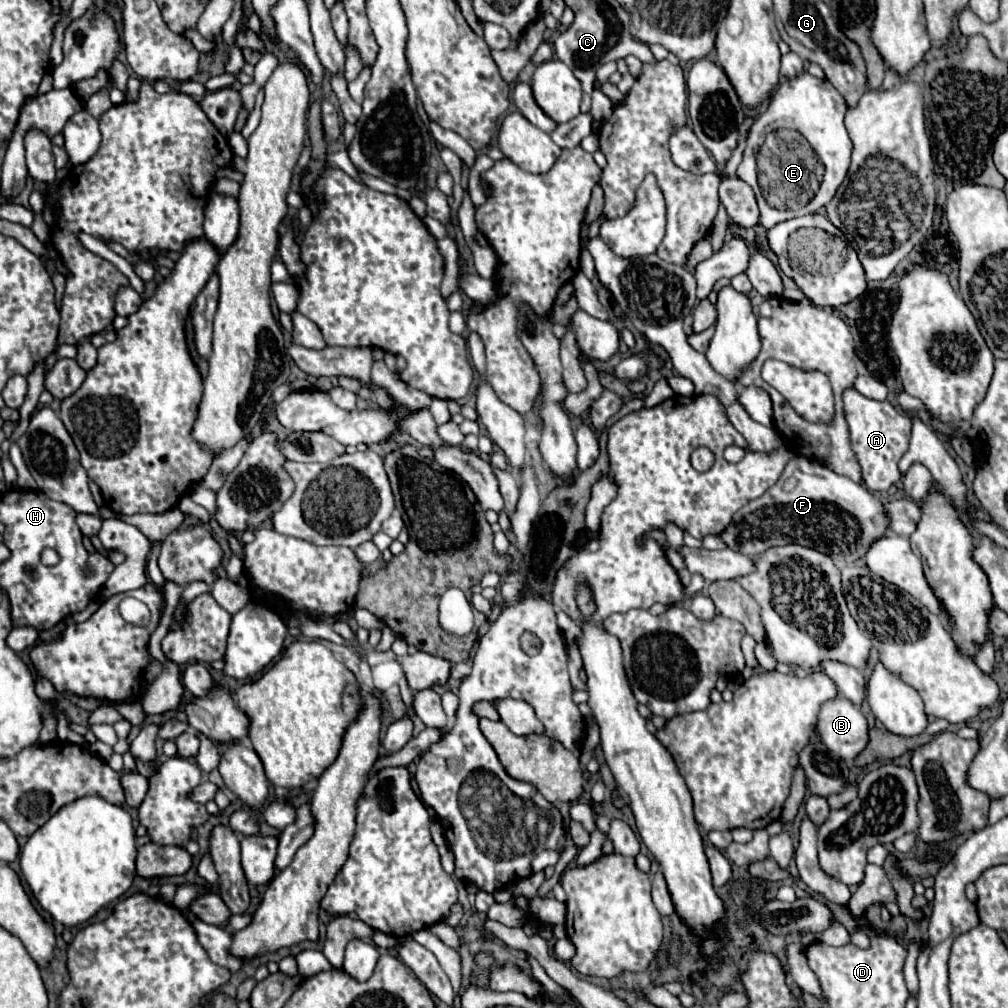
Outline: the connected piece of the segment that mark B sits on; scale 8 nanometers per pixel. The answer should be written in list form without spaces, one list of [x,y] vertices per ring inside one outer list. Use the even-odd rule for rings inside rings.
[[[843,696],[821,704],[817,732],[823,744],[843,760],[853,760],[869,740],[865,716]]]

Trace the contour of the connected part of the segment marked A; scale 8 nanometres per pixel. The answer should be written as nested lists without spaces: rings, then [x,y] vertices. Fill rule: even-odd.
[[[847,388],[843,392],[843,402],[845,402],[845,420],[849,424],[851,448],[861,466],[863,482],[871,492],[885,492],[901,478],[899,460],[907,452],[907,436],[913,420],[887,400],[885,402],[869,400],[855,388]]]

